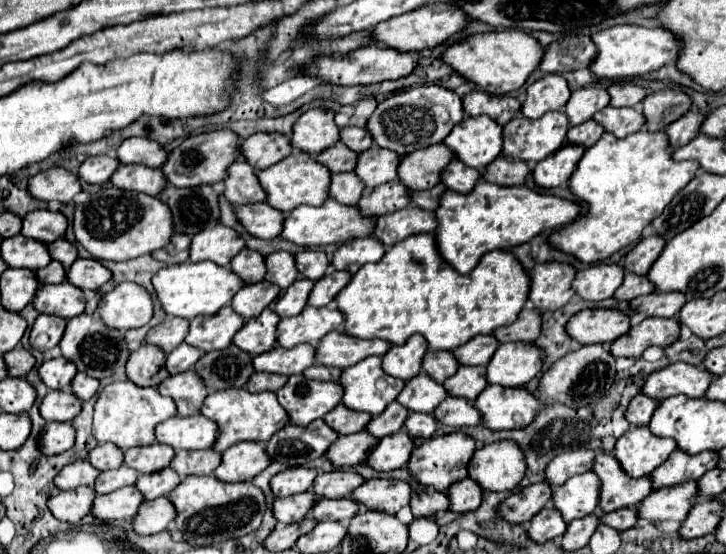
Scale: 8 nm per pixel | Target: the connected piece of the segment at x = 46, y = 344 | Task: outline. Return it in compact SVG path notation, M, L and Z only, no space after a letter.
M40 314L32 326L30 332L30 344L32 348L46 352L50 348L54 348L60 338L64 336L66 330L66 320L60 316L48 316L48 314Z

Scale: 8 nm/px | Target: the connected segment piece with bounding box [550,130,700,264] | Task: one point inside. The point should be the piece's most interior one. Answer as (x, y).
(627, 182)

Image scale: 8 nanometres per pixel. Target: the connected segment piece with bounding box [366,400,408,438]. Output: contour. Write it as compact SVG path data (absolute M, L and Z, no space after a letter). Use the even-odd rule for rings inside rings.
M394 400L388 404L388 408L382 414L378 414L370 420L366 430L372 432L372 436L376 436L376 438L384 438L388 434L398 432L404 426L406 418L408 418L408 408Z

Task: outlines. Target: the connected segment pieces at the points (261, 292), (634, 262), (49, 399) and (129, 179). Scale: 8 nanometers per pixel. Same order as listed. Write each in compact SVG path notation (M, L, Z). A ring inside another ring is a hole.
M258 282L258 284L246 284L244 290L238 290L232 298L232 308L242 314L246 320L260 316L260 312L270 306L280 294L280 286L272 282Z
M654 232L644 236L628 254L624 260L624 268L626 272L634 272L634 274L648 274L648 270L652 268L652 264L656 262L656 258L660 256L660 252L664 250L666 242L664 238L656 236Z
M48 390L46 398L42 400L40 414L52 422L70 422L80 414L82 402L72 394L72 390Z
M136 164L120 166L110 182L116 184L116 188L144 192L150 196L158 196L168 184L160 168L148 168L148 166L136 166Z

